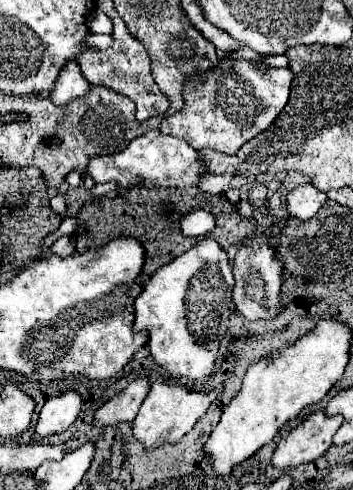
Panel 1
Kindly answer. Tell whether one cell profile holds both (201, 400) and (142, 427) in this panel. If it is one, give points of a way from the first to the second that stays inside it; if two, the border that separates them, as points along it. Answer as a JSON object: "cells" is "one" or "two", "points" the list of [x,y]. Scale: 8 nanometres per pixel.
{"cells":"one","points":[[172,415]]}

